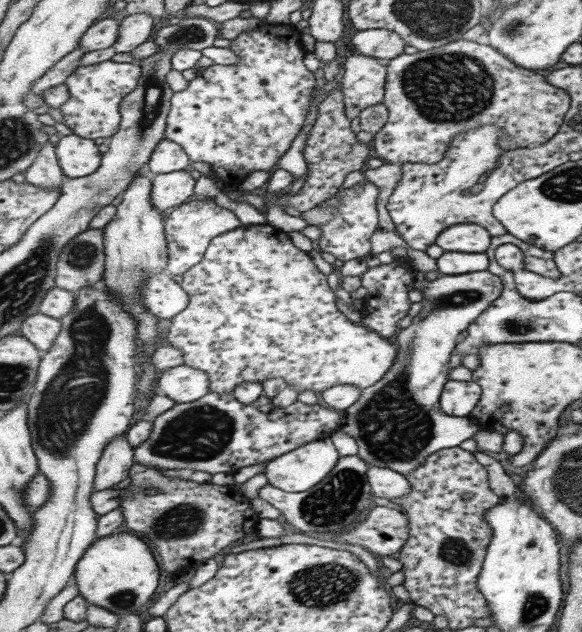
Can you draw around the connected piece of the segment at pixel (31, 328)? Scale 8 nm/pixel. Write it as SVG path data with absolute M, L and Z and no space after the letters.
M39 313L29 316L19 334L27 337L39 350L48 351L63 330L61 319Z

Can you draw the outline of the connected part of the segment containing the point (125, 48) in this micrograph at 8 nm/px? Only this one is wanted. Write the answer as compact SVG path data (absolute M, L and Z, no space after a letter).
M133 14L121 20L119 40L113 44L117 53L133 53L151 38L157 18L151 14Z

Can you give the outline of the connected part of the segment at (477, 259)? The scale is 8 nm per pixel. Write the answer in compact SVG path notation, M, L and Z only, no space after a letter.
M447 252L436 259L438 271L443 275L470 274L490 268L490 258L486 252Z

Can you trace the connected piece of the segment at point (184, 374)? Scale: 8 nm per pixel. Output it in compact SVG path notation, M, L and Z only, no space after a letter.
M183 364L161 372L156 390L178 403L195 402L211 393L211 377L199 368Z

